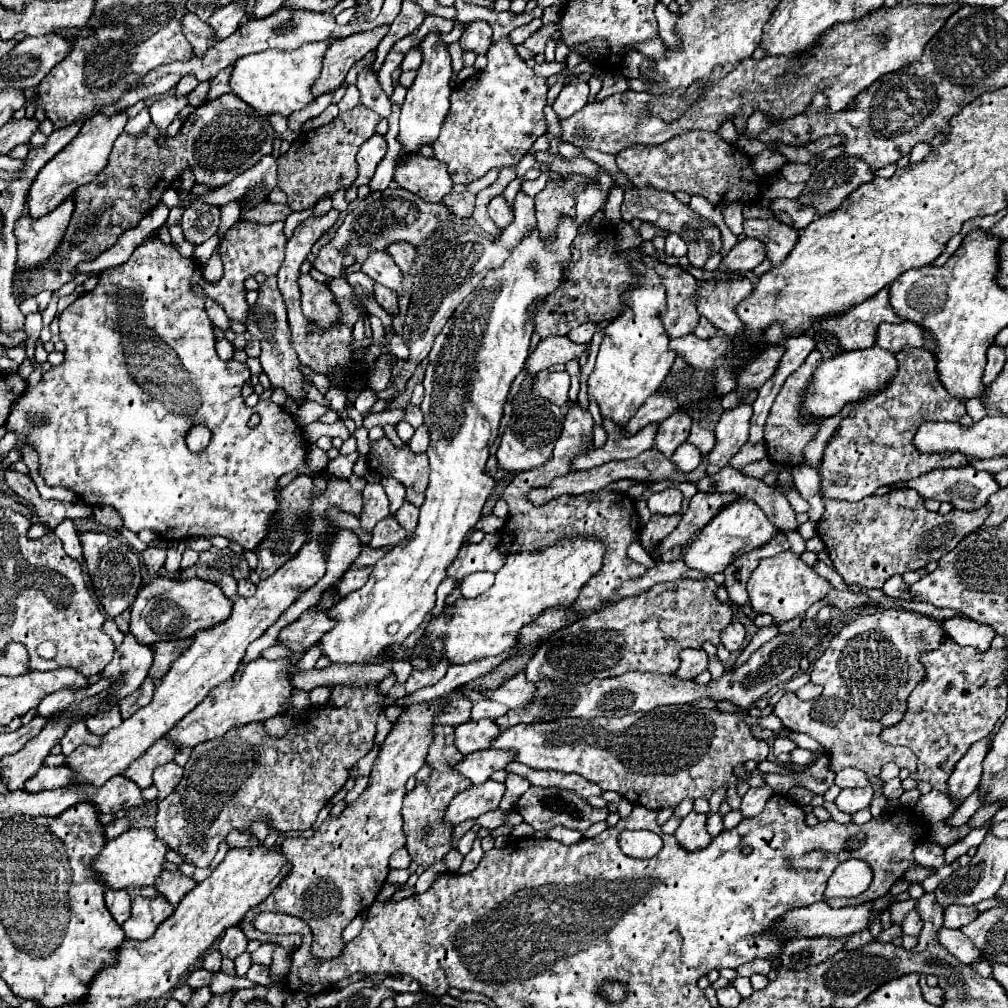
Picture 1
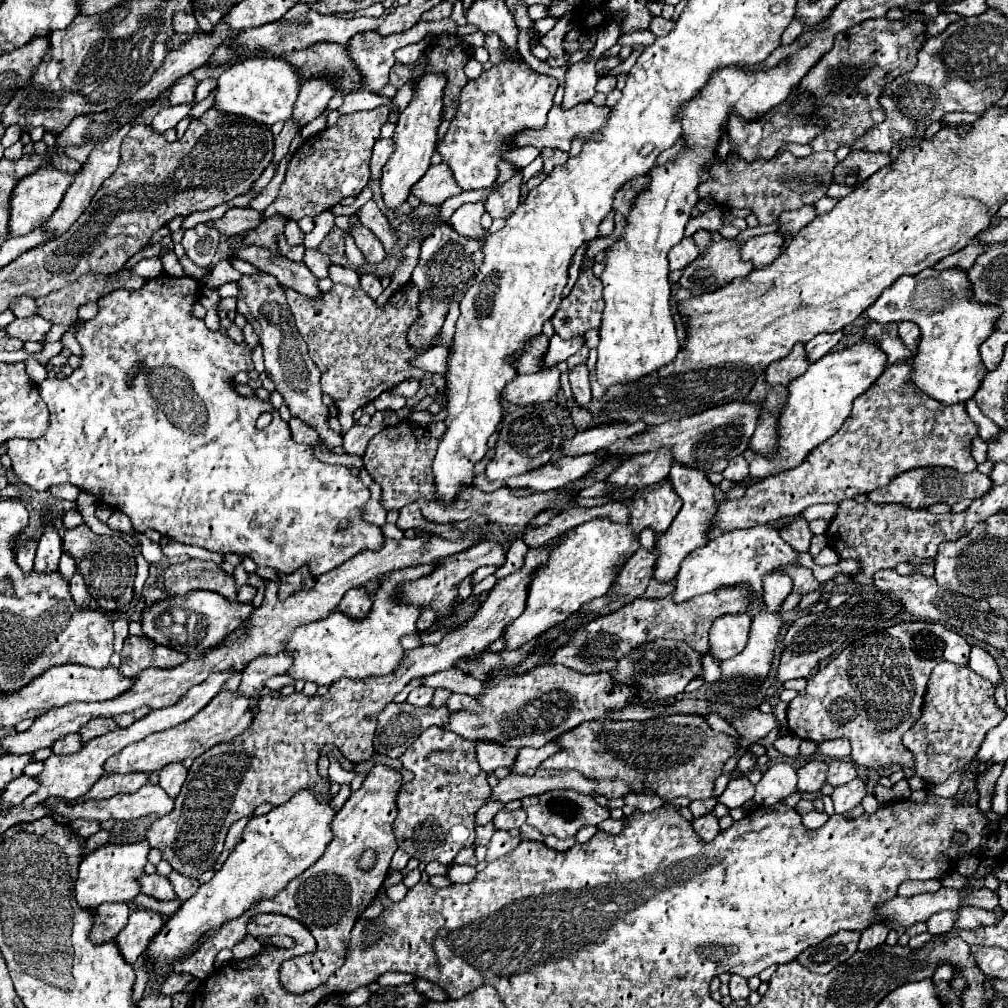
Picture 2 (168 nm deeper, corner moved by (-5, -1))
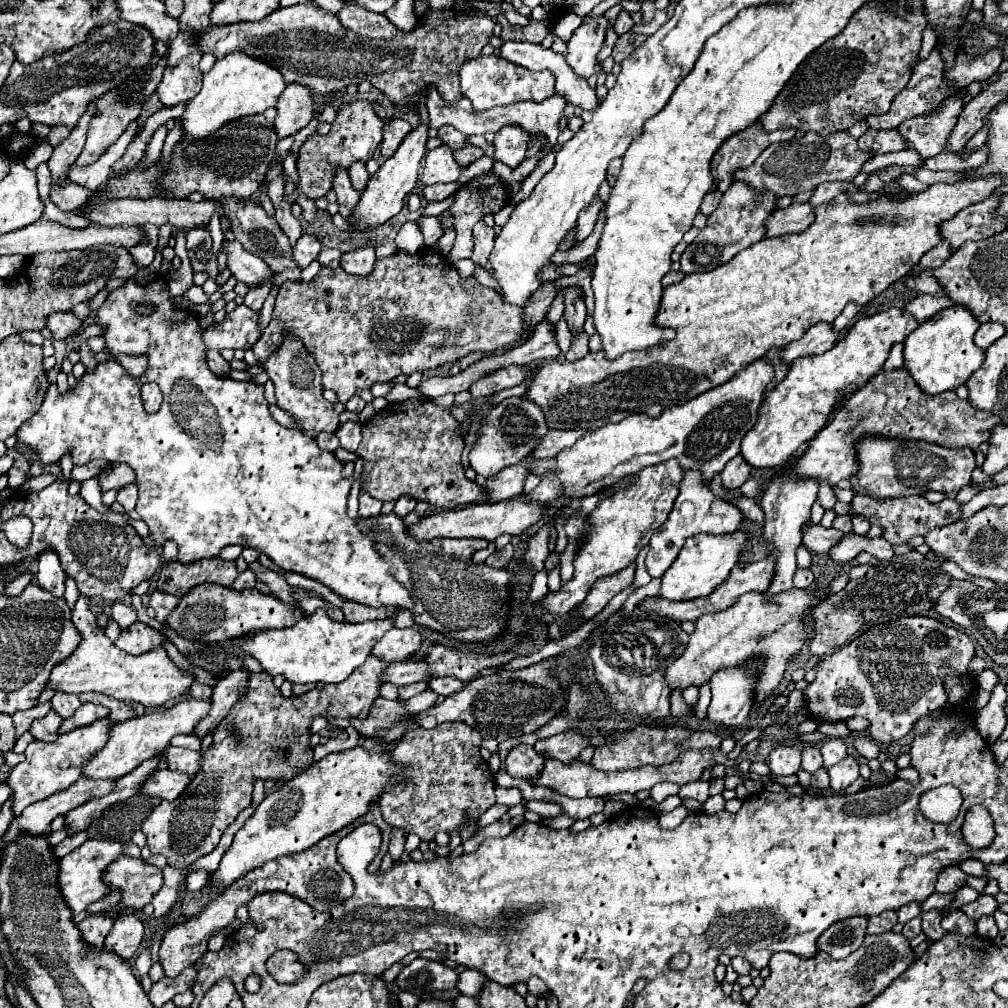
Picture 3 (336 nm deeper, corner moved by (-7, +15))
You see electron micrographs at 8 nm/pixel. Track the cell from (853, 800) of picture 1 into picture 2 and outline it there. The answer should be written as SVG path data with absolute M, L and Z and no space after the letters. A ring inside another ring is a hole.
M854 778L852 782L834 788L830 798L834 802L834 810L838 814L846 814L854 806L858 806L864 796L866 796L866 784L860 778Z

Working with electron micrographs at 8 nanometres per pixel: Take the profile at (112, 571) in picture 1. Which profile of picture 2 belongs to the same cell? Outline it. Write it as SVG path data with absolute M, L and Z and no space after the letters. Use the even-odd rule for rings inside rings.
M54 518L54 528L62 538L62 550L68 552L76 560L78 572L84 576L86 588L90 596L98 602L98 606L106 612L114 612L134 598L134 578L136 578L136 554L130 544L120 538L106 538L94 534L86 524L80 524L74 530L66 530L62 526L62 518Z

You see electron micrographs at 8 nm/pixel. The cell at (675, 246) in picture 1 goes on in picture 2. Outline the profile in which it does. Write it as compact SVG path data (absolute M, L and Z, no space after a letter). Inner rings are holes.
M684 238L680 244L676 244L670 254L668 254L668 262L670 262L670 270L682 270L686 264L690 264L692 260L698 258L698 246L694 242L694 238Z

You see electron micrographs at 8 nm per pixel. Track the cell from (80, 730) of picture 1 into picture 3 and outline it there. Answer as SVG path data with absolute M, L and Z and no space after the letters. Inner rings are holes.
M50 710L44 718L40 718L40 720L36 720L36 722L32 724L30 732L32 732L32 736L34 736L36 740L54 742L54 740L58 738L58 728L60 728L62 722L64 722L64 718L62 718L58 712L52 712L52 710Z

